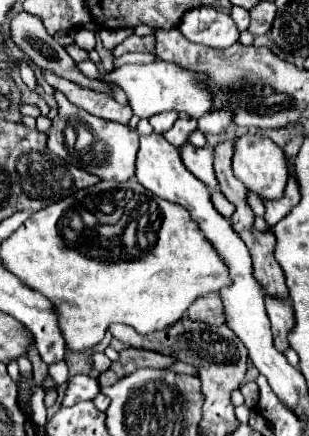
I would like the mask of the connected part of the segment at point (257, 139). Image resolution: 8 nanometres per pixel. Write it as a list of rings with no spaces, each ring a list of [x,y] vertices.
[[[245,134],[235,140],[233,172],[249,190],[257,192],[261,198],[267,198],[267,200],[281,198],[289,180],[285,152],[271,138],[261,136],[261,134]]]

